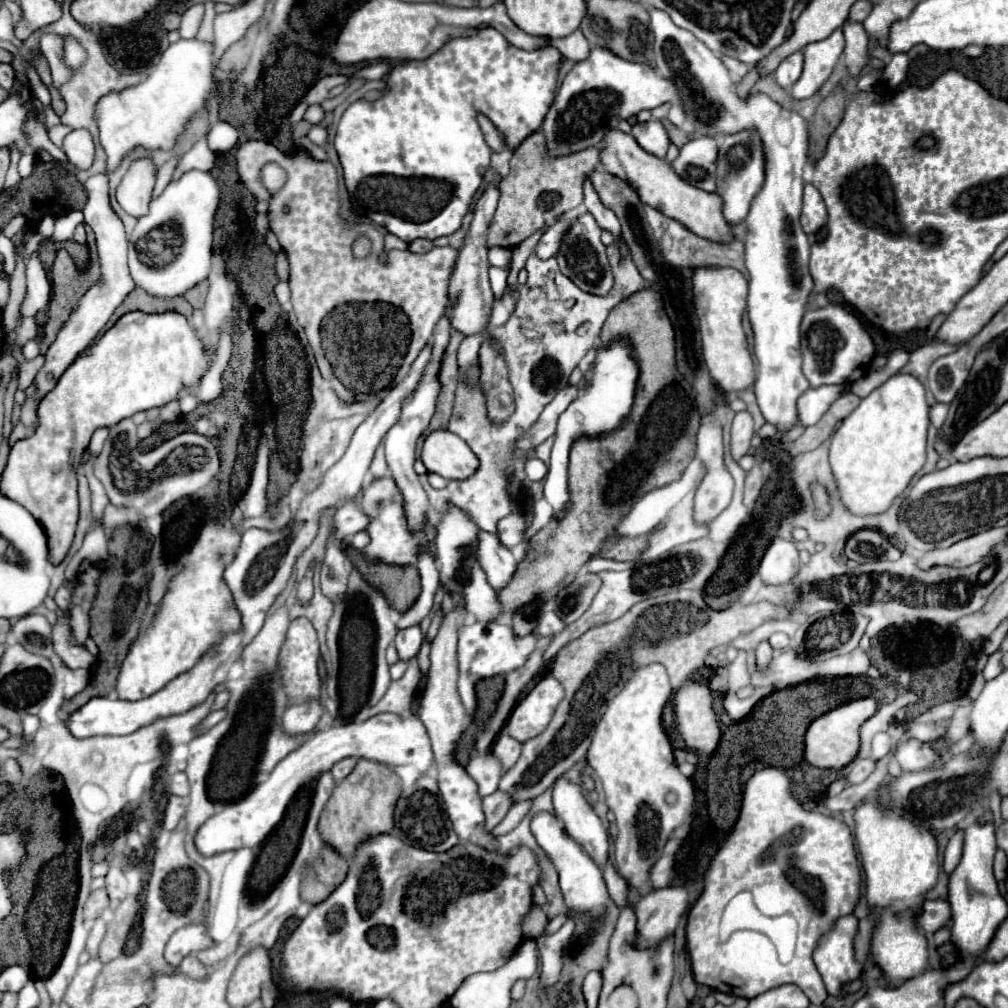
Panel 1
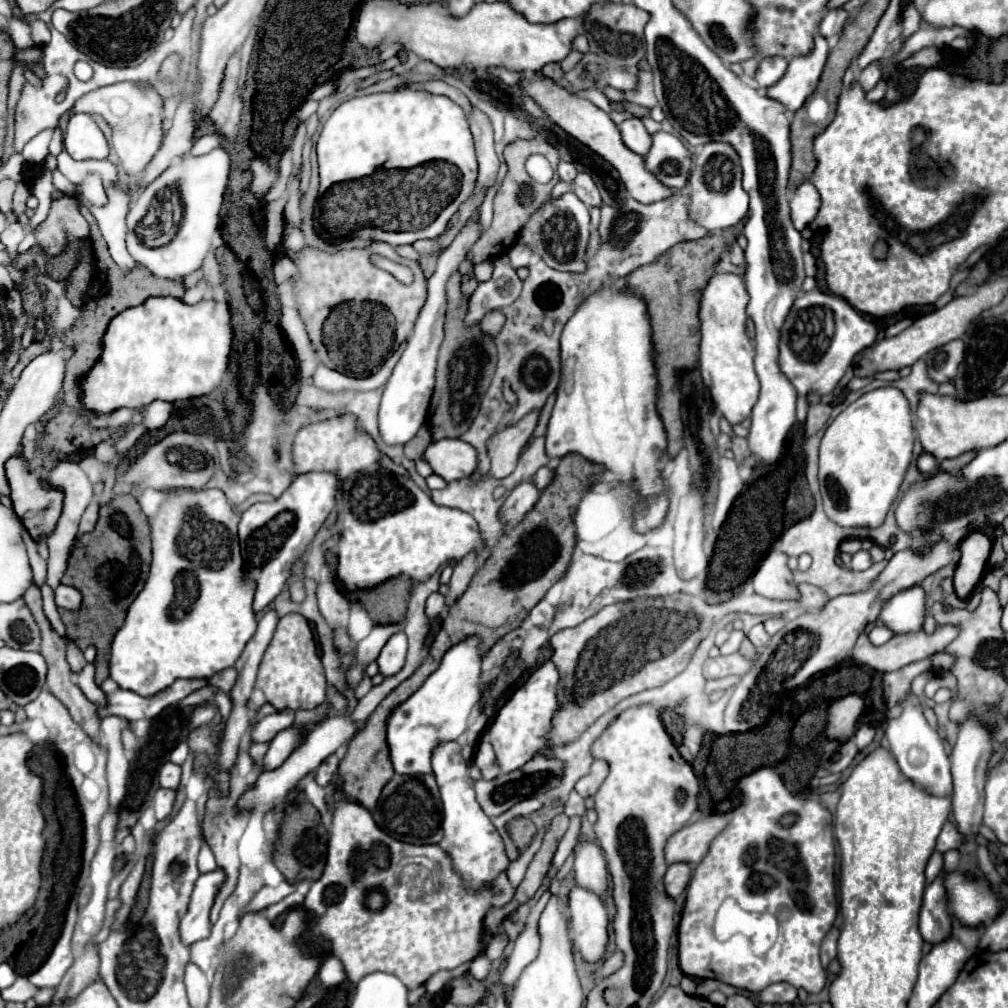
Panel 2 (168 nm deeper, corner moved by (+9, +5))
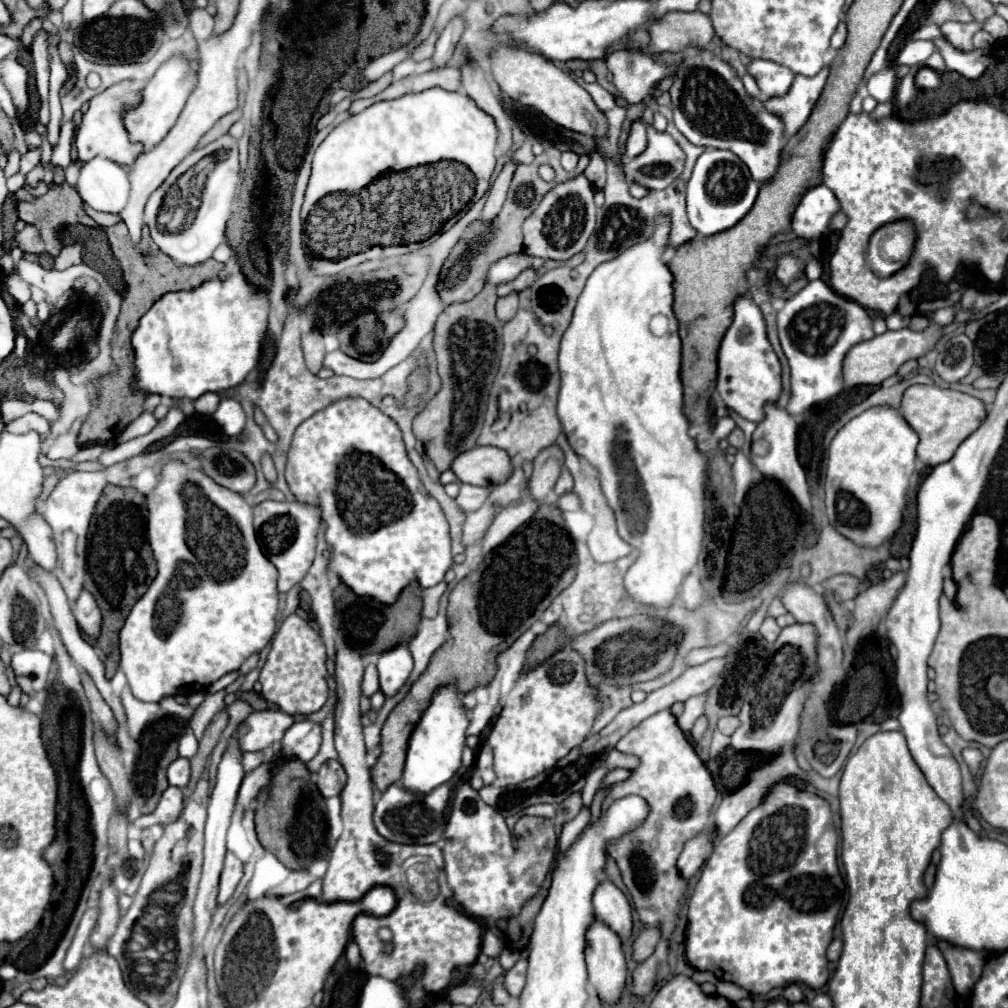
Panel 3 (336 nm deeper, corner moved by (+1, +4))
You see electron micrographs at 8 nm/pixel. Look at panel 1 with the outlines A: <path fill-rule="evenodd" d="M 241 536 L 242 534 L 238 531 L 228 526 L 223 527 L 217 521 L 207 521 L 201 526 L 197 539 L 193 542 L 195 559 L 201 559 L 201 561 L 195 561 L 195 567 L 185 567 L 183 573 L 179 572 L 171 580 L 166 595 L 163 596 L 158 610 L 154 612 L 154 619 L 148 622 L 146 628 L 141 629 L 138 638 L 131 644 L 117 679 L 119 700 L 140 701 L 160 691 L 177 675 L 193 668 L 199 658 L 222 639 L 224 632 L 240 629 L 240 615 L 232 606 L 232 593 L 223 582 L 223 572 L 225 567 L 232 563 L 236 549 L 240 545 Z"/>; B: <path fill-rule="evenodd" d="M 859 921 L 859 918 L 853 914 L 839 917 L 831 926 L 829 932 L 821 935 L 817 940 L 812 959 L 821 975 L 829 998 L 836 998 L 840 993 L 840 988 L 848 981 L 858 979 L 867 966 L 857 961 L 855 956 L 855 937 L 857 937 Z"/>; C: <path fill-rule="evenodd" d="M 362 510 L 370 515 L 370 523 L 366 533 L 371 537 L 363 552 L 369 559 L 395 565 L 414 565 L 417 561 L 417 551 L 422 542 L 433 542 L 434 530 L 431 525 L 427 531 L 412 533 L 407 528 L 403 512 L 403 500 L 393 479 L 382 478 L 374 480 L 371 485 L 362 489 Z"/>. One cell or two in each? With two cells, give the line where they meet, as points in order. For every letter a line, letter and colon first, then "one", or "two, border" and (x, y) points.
A: one
B: one
C: one

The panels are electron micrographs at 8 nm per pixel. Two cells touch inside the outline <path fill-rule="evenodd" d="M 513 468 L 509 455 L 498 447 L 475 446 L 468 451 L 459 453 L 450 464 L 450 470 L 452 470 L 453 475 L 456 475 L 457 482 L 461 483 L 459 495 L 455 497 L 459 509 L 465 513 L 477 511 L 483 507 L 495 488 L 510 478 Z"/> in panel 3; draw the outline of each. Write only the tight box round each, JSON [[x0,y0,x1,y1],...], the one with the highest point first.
[[450,446,513,486],[455,483,497,513]]

